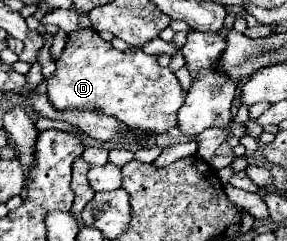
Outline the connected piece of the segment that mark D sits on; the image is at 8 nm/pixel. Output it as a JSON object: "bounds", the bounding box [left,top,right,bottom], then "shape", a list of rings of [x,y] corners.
{"bounds":[48,28,186,134],"shape":[[[78,28],[68,34],[62,56],[56,60],[56,72],[48,78],[48,100],[54,108],[64,110],[96,110],[122,120],[126,126],[142,132],[164,134],[176,126],[176,114],[184,104],[186,92],[180,88],[176,76],[158,64],[158,56],[148,56],[140,48],[120,52],[104,42],[96,30]]]}

